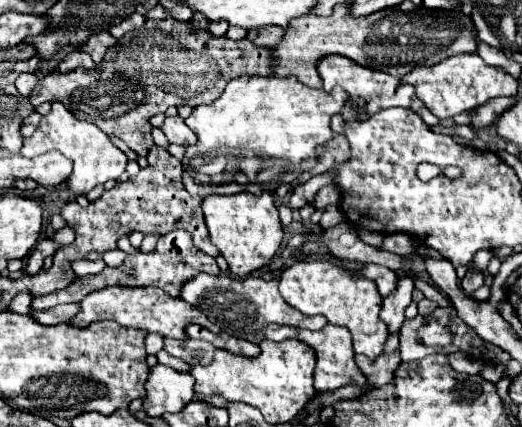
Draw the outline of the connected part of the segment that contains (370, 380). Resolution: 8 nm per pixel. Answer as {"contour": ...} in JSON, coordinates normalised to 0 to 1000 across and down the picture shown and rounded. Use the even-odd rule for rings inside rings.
{"contour":[[[764,820],[749,824],[749,829],[730,829],[726,838],[718,843],[707,843],[699,834],[684,834],[684,857],[699,871],[703,881],[703,904],[734,904],[741,895],[749,895],[757,867],[764,862],[768,852],[768,834],[764,834]]]}

